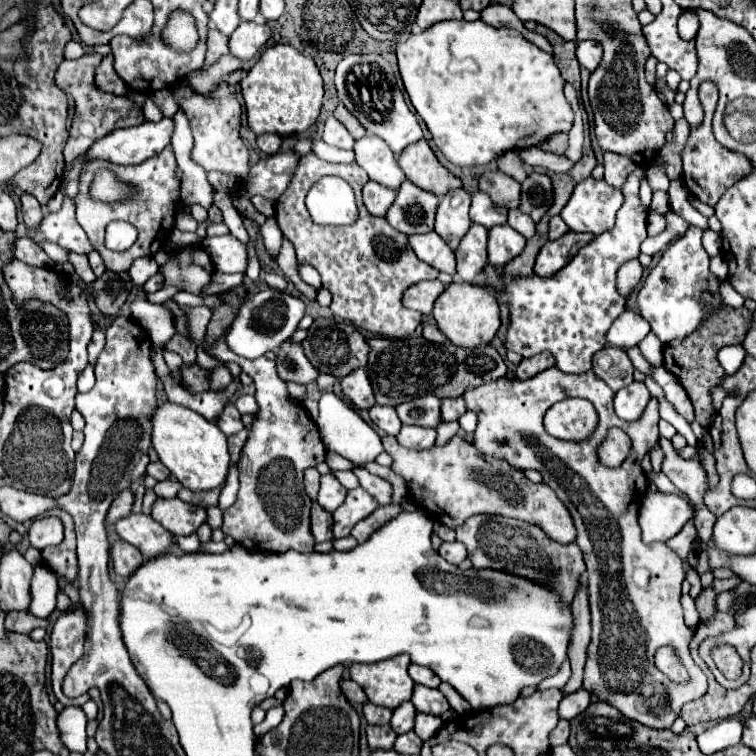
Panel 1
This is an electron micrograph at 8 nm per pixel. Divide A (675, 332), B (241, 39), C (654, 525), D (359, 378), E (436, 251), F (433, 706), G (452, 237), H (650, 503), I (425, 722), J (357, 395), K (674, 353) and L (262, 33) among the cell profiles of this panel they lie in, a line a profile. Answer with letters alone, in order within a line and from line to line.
A
B L
C H
D J
E
F
G
I
K

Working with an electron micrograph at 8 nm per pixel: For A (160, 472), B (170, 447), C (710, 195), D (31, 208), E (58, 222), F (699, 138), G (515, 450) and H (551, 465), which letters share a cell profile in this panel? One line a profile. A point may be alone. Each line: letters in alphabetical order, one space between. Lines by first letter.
A
B
C F
D
E
G H

